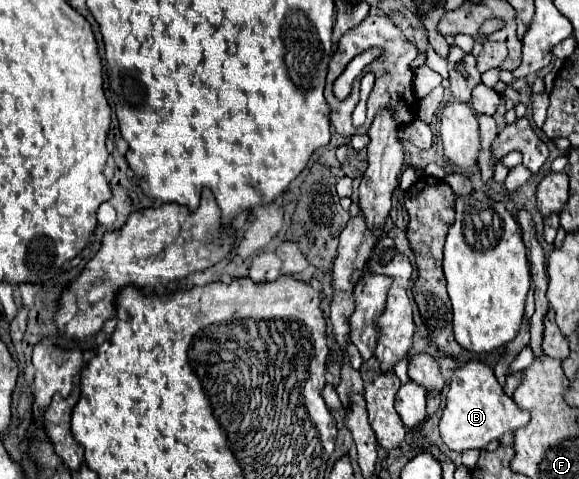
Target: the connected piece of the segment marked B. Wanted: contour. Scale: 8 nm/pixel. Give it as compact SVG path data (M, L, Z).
M468 361L454 369L452 383L446 395L446 407L440 419L440 437L444 445L452 451L466 449L484 449L490 441L498 439L506 431L520 429L528 425L528 411L516 407L514 399L502 391L502 385L496 381L494 371L482 361Z

